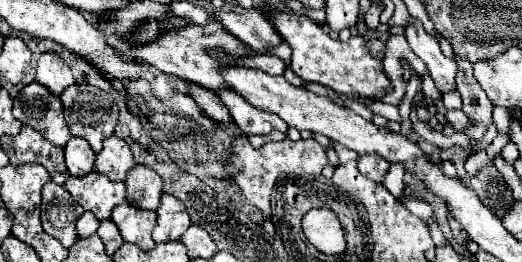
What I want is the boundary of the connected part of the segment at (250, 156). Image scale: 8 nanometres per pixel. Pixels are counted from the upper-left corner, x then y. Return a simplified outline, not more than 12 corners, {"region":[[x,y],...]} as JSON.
{"region":[[234,137],[226,173],[270,219],[284,175],[320,175],[326,147],[314,139],[254,149]]}

